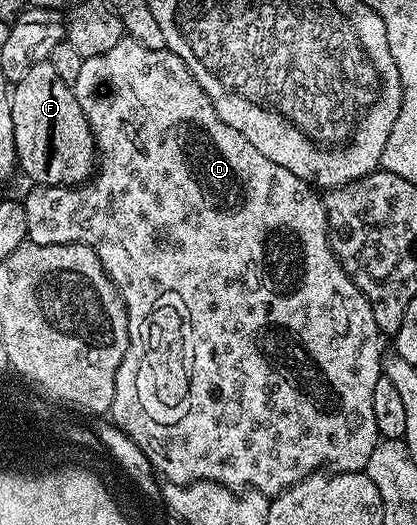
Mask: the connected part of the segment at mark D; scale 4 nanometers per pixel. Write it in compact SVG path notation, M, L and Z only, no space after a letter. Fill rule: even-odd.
M124 36L108 52L83 58L80 76L76 76L72 85L94 133L96 169L89 180L76 186L31 185L24 197L28 212L26 237L36 244L75 242L92 248L124 300L130 343L116 372L116 392L108 411L115 425L138 442L166 482L218 482L221 486L249 488L277 496L323 468L340 474L365 471L380 441L376 416L372 413L372 396L376 392L376 380L382 377L383 339L370 302L348 277L330 246L326 203L319 191L311 183L300 180L300 176L292 176L288 168L272 164L236 128L228 128L184 60L171 50L144 48L144 44Z

